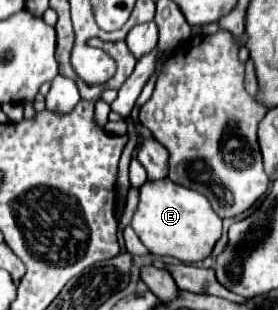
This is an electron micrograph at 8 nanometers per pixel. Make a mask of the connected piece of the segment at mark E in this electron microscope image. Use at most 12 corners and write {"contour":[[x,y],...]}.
{"contour":[[171,179],[143,183],[131,227],[153,255],[209,257],[221,217]]}

